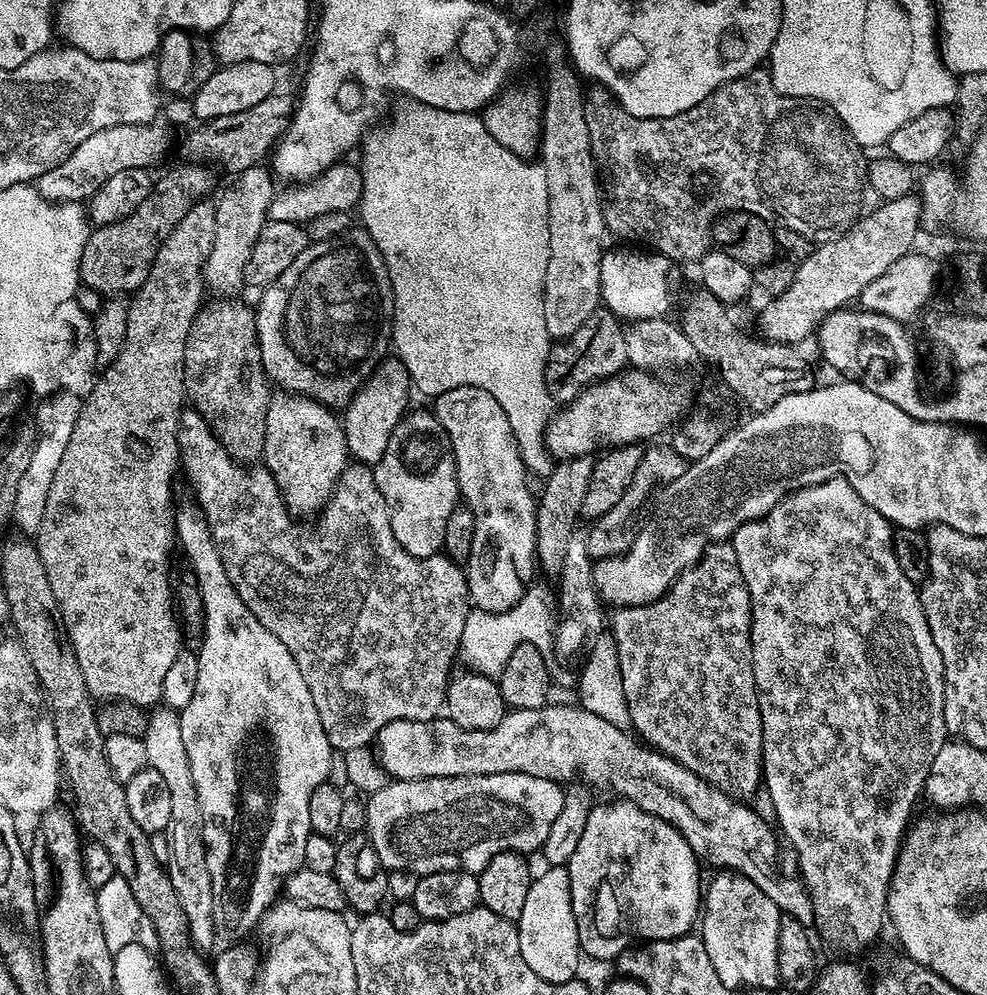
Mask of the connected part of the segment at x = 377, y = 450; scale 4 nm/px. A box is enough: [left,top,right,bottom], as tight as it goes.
[343,358,410,466]

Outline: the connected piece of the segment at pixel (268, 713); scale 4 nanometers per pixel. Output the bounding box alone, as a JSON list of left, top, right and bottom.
[176,508,334,932]

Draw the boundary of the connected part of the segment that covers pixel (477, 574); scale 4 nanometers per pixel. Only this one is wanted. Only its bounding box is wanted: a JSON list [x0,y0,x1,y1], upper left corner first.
[434,386,538,612]

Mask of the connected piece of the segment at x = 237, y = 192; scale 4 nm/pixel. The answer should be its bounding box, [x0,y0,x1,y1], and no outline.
[204,165,272,295]

